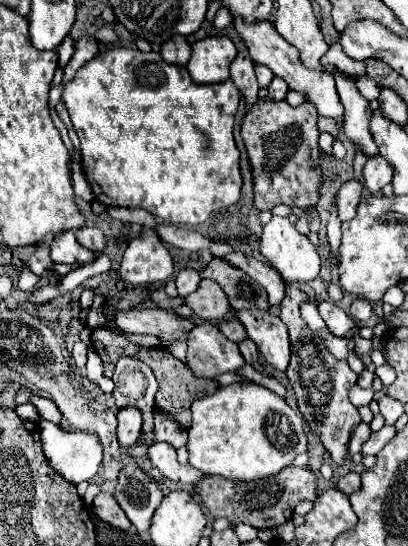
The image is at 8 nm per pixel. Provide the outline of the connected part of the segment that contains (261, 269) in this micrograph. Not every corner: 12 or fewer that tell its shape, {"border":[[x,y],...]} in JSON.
{"border":[[240,251],[224,261],[238,267],[268,291],[268,301],[278,307],[284,299],[284,281],[268,265]]}

